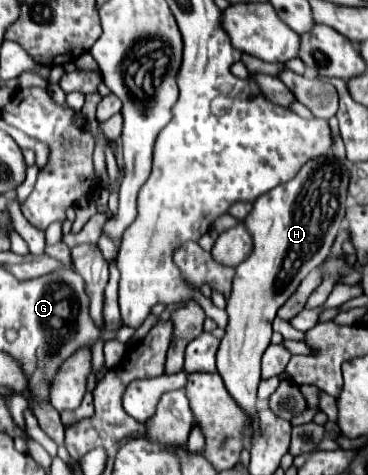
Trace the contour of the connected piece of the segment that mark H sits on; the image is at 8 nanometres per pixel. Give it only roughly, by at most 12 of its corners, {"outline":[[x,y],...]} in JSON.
{"outline":[[309,159],[245,225],[217,373],[257,413],[277,309],[325,261],[349,169]]}

